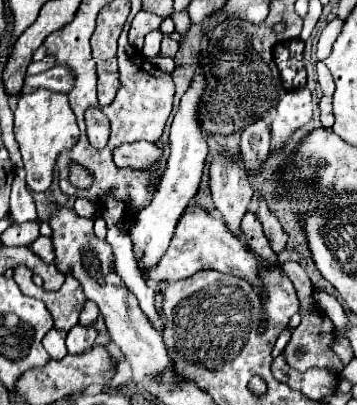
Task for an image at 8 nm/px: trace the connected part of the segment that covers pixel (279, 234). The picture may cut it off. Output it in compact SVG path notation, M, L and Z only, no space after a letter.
M261 202L261 208L259 208L259 212L257 212L257 218L259 218L261 224L263 224L263 230L265 230L265 236L267 236L269 244L271 244L271 248L273 248L277 254L283 252L285 246L287 246L287 234L285 234L285 230L281 228L279 220L267 210L267 204L265 204L265 202Z

